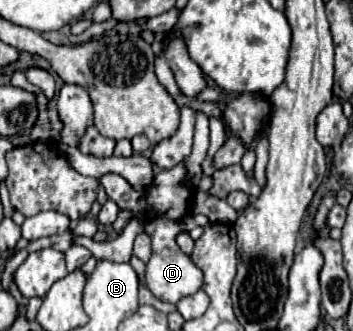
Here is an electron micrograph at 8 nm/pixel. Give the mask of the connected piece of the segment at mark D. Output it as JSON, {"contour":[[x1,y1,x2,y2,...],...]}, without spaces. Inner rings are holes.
{"contour":[[154,218,144,224,144,232,152,238,152,256,150,256,150,262,146,264,146,282,150,292,158,300,172,302,172,304,176,304,184,296,198,292,202,288,202,270,176,244,180,224,168,218]]}

